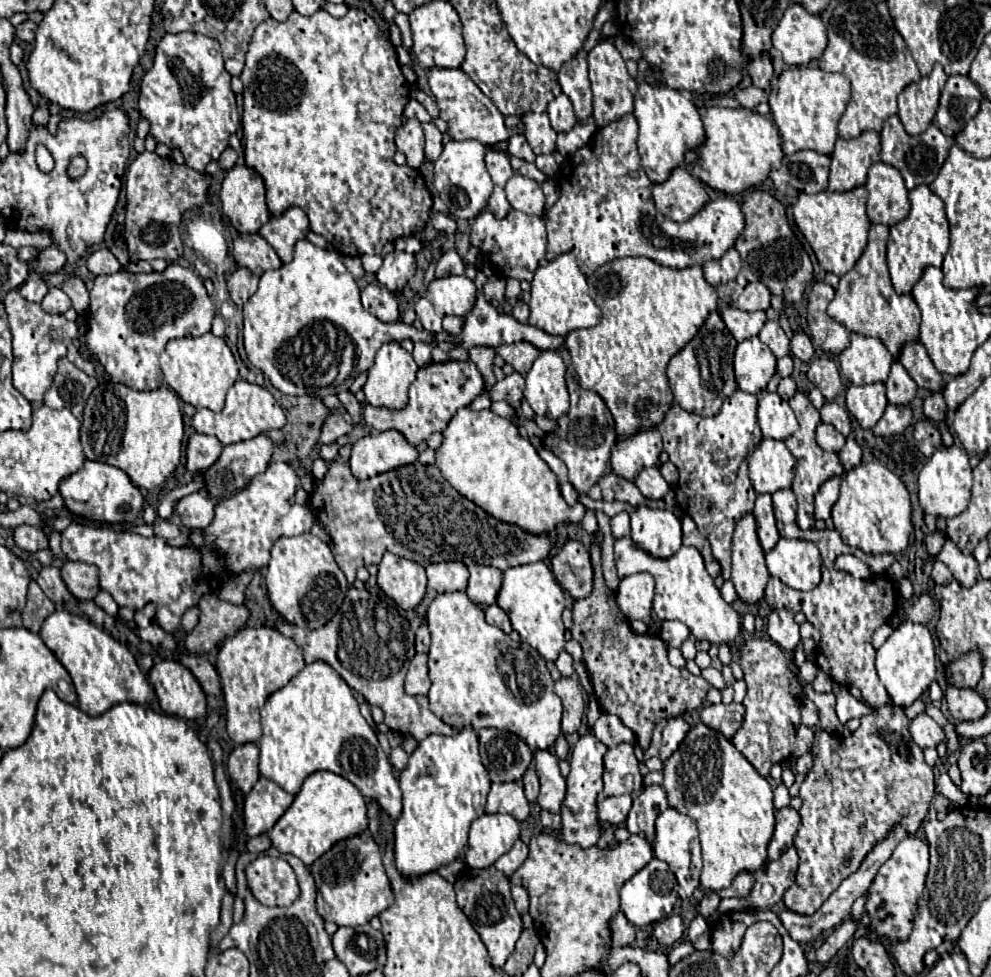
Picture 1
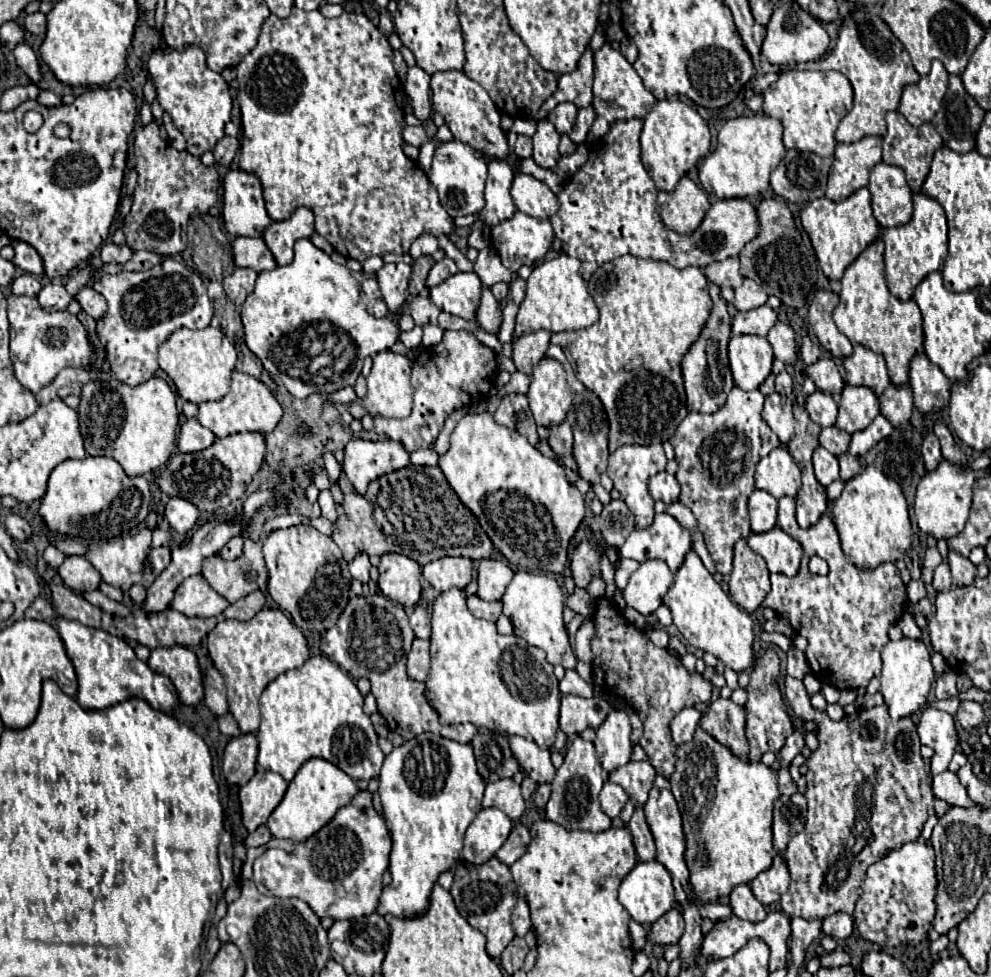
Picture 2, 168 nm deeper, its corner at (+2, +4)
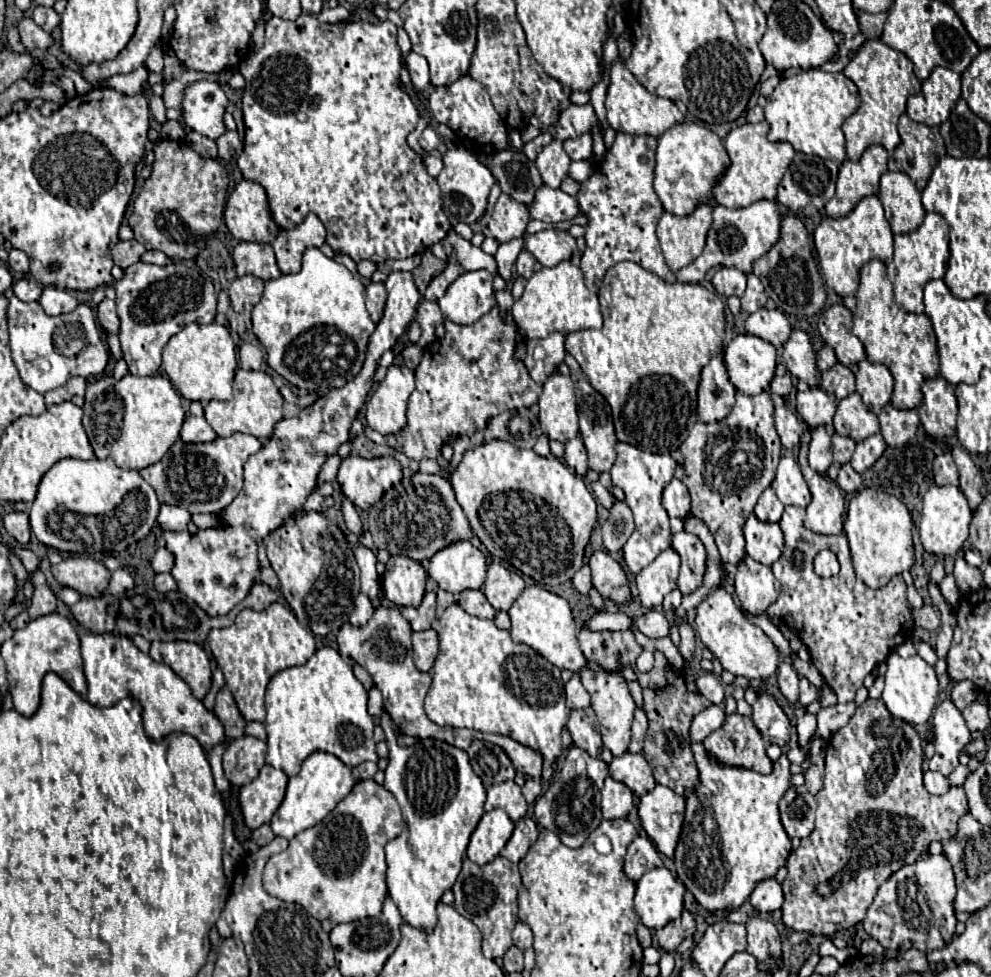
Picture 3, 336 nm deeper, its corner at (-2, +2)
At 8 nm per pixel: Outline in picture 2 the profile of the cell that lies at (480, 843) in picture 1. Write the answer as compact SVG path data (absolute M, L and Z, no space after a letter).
M482 808L466 830L462 860L476 866L484 864L506 842L510 830L512 830L512 822L502 810Z

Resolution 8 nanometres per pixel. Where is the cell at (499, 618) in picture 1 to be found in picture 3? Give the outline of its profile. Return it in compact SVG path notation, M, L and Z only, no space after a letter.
M464 590L460 592L460 598L458 598L458 604L472 616L478 616L478 618L488 618L492 620L496 610L490 606L490 602L486 600L484 592L482 590Z

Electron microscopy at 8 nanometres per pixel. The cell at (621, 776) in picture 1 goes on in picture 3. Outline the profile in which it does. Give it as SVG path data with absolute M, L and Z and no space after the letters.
M586 662L586 666L578 672L578 676L580 676L582 686L590 694L592 708L594 708L596 718L598 718L600 728L602 728L604 748L608 748L614 756L624 754L628 750L630 726L632 726L632 720L634 720L634 710L636 710L636 704L634 704L634 700L630 696L626 678L620 674L620 670L604 670L604 668L602 670L594 670L590 666L590 662Z

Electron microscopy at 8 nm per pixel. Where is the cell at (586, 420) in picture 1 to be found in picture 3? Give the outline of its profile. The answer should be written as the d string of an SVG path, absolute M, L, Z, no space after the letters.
M568 354L564 360L570 368L570 378L576 388L576 398L578 398L578 416L580 416L580 436L584 440L584 446L588 450L588 464L592 470L598 472L608 472L616 460L616 436L614 436L614 424L612 424L612 414L610 406L604 400L604 396L592 388L592 384L586 380L586 376L580 370L580 364Z

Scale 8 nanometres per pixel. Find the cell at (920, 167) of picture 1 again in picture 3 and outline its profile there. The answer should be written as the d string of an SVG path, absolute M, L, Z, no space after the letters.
M902 114L898 122L898 132L902 144L892 152L888 168L906 172L914 186L922 190L938 164L938 158L944 156L944 140L938 128L914 122L906 114Z

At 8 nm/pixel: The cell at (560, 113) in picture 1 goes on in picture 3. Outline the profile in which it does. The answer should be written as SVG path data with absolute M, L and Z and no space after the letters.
M570 104L566 110L562 110L560 120L556 124L556 138L560 142L568 140L568 138L578 138L586 132L590 132L596 124L596 114L592 104Z

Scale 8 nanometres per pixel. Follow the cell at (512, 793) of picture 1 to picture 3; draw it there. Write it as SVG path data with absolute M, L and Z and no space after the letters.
M514 780L492 784L486 792L488 792L484 804L486 812L490 812L492 808L502 808L514 822L518 822L526 814L526 800L522 796L520 786Z

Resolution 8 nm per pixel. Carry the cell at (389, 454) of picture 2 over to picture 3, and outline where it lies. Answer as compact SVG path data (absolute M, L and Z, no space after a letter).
M360 456L344 458L336 476L342 494L362 510L376 504L386 490L400 482L400 478L402 470L396 458L364 460Z

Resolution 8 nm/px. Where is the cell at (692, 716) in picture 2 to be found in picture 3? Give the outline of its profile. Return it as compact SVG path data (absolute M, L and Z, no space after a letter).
M710 706L702 710L694 720L690 728L692 742L702 742L706 736L710 736L714 730L718 730L726 720L726 712L720 706Z

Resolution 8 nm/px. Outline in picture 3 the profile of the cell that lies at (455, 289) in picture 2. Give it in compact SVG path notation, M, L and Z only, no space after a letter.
M474 270L460 274L446 294L438 300L444 320L454 324L472 324L492 310L496 304L492 274L486 270Z

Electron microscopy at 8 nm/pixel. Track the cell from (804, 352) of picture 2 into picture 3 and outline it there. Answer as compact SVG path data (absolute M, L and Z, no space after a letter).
M824 346L824 348L818 352L818 368L820 368L820 372L832 368L836 362L838 362L838 360L836 360L836 354L834 354L834 350L832 350L830 346Z

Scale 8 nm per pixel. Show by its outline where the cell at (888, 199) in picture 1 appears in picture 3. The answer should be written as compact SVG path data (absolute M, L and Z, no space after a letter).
M902 172L882 174L878 198L882 200L886 218L894 234L910 234L922 224L924 214L920 190L912 184L908 174Z

